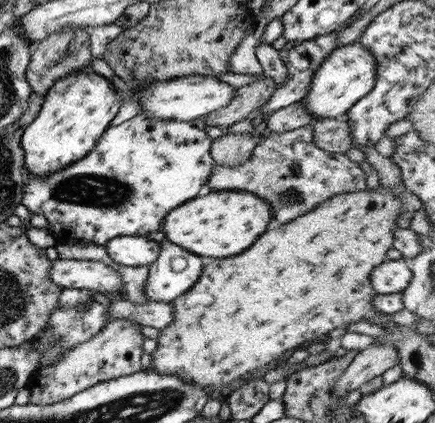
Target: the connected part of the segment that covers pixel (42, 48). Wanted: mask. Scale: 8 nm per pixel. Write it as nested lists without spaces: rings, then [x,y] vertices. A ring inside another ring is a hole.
[[[67,27],[67,29],[51,33],[33,47],[25,65],[24,78],[30,86],[31,93],[43,97],[50,86],[56,83],[58,79],[73,71],[86,68],[92,59],[88,30],[85,27]]]

